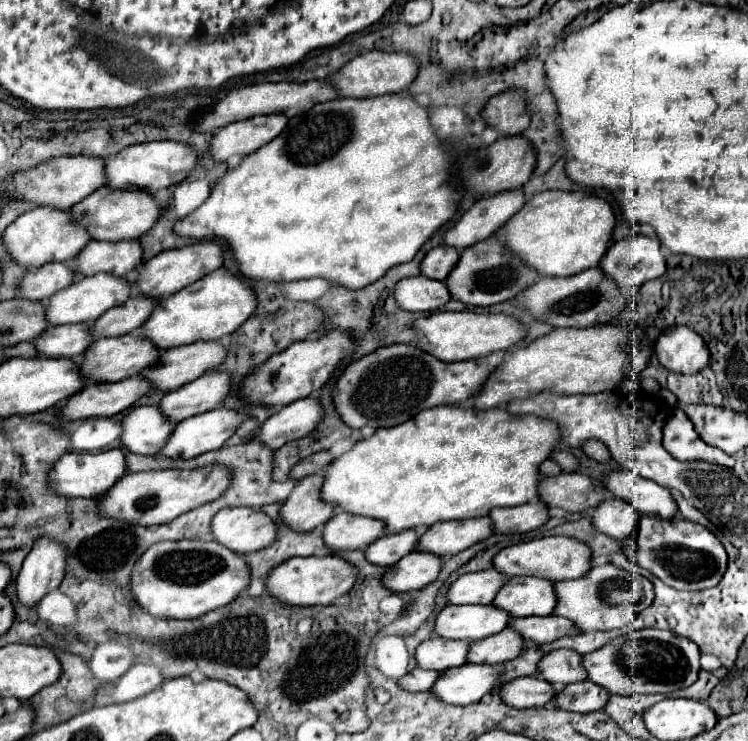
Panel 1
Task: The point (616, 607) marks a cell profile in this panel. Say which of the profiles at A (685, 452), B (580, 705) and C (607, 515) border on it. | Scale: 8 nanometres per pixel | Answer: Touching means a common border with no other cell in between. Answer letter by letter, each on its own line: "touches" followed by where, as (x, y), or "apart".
A: apart
B: apart
C: apart

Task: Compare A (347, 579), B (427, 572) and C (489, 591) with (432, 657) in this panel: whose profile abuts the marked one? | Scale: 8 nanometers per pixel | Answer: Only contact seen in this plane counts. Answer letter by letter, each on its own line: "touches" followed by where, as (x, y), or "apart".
A: apart
B: apart
C: apart

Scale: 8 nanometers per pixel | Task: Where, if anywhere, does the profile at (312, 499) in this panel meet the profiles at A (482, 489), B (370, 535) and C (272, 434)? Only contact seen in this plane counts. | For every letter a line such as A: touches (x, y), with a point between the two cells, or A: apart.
A: touches (320, 492)
B: touches (328, 520)
C: apart

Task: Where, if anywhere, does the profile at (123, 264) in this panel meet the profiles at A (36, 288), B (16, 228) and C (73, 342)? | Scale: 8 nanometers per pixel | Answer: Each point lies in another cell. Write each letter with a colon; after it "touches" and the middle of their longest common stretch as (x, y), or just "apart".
A: touches (73, 271)
B: touches (79, 251)
C: apart

